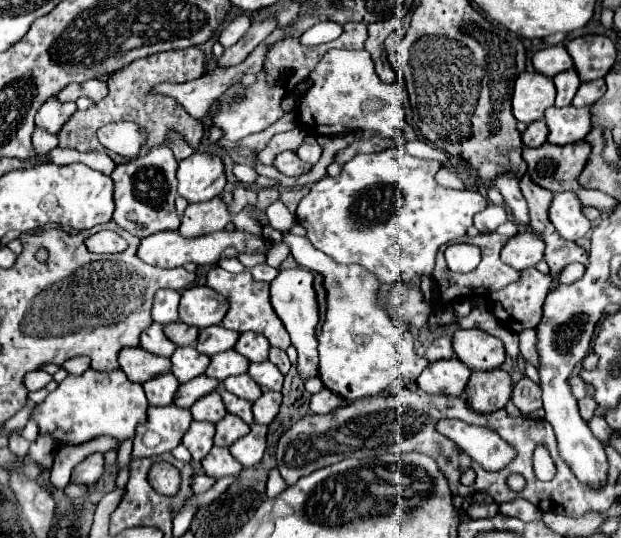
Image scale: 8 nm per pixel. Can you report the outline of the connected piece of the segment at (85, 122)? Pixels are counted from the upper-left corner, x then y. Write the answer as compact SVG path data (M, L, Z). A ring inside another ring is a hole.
M190 47L190 49L182 49L182 51L168 51L168 53L158 53L158 55L150 55L144 59L136 59L128 67L118 69L114 75L108 77L106 99L94 103L86 111L76 111L70 117L70 121L62 127L62 131L58 133L60 147L62 149L76 149L82 153L84 151L104 151L118 164L121 162L121 158L118 158L118 155L113 156L111 151L98 143L96 129L106 125L106 123L112 123L112 121L134 121L147 134L147 141L141 147L140 156L146 155L150 150L148 148L160 145L164 135L170 129L182 133L184 139L196 149L200 145L202 135L204 135L202 123L196 121L194 117L190 117L178 101L174 101L172 97L166 97L166 95L158 95L152 89L154 89L154 85L162 83L162 75L172 75L172 83L182 83L182 81L192 81L192 79L202 77L206 71L204 61L206 61L204 51L200 51L198 47Z

